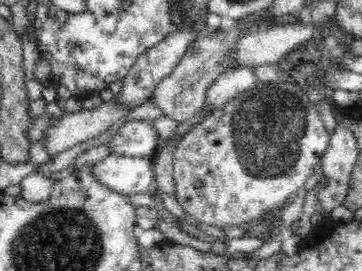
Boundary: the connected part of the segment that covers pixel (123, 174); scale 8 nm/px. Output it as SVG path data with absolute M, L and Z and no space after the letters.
M110 154L94 164L92 175L109 191L132 197L153 190L152 166L152 157Z

